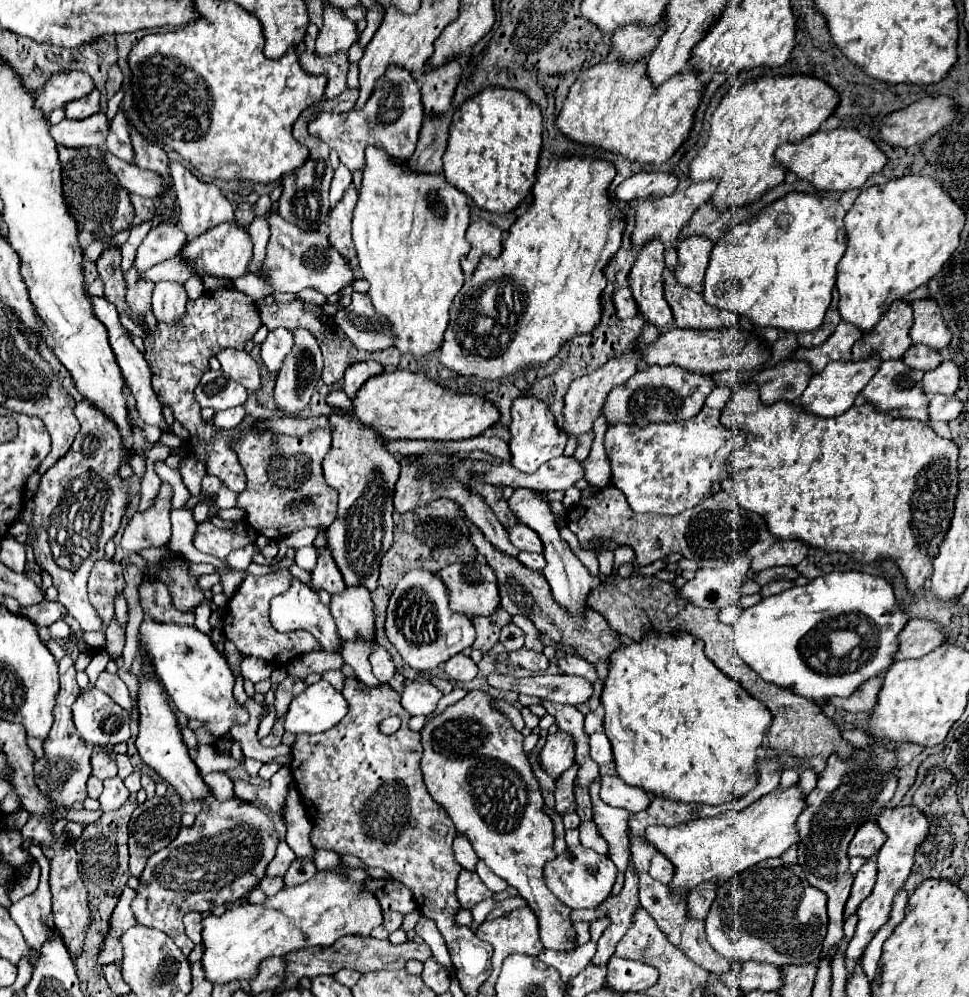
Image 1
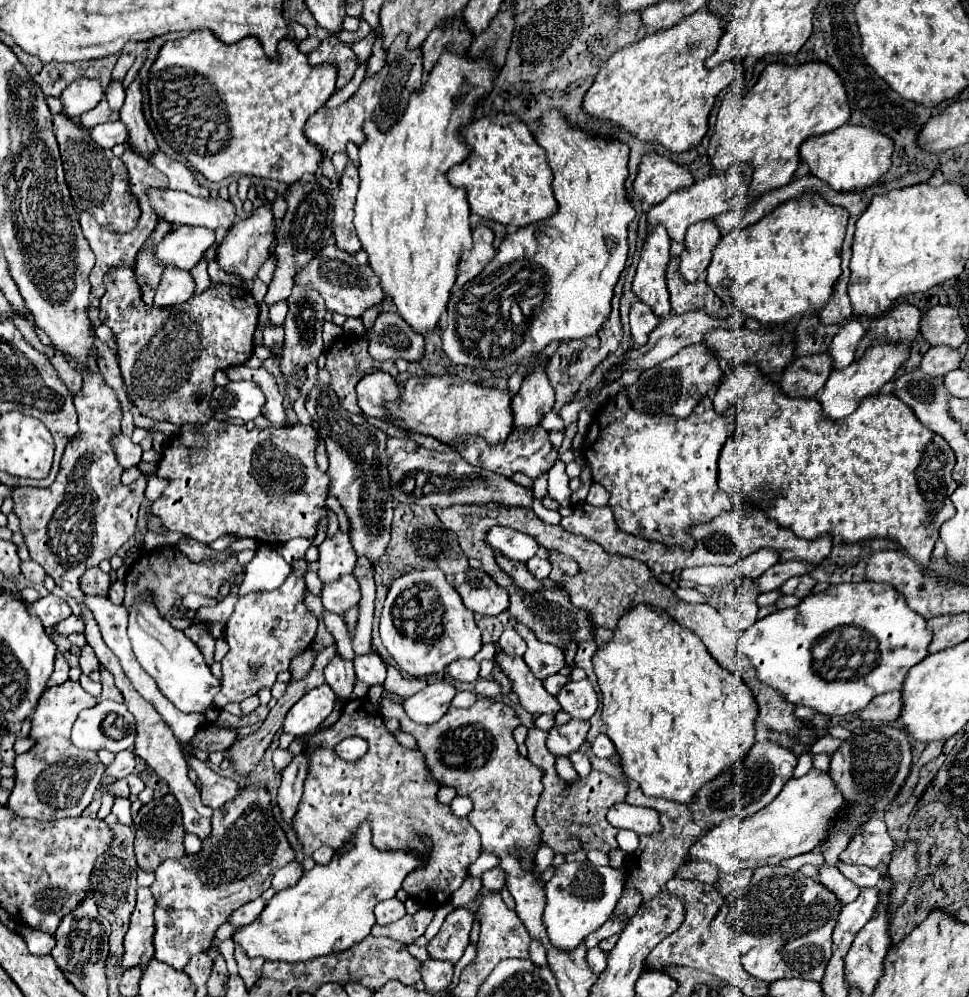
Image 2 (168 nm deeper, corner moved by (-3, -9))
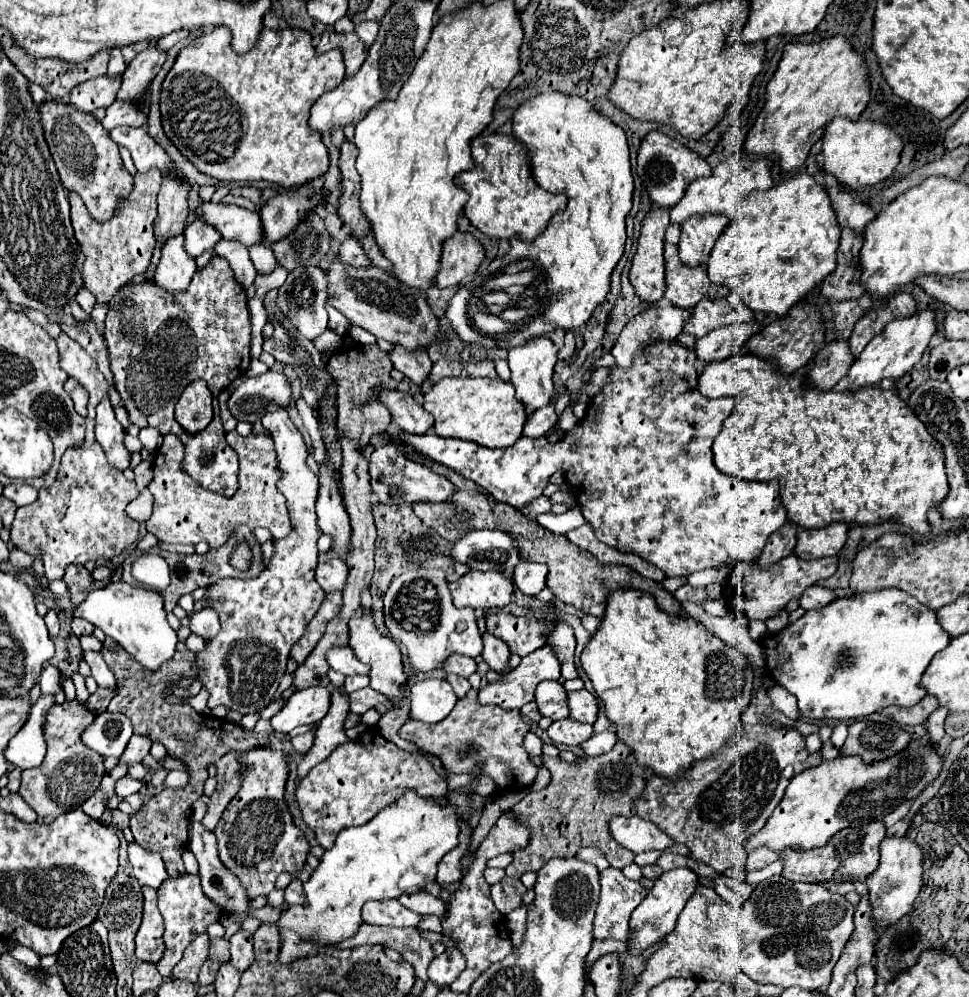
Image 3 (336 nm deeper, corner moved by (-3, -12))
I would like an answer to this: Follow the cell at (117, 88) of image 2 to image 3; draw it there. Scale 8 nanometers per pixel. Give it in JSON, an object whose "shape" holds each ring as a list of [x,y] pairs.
{"shape":[[[114,47],[114,49],[110,49],[110,61],[108,61],[108,75],[118,75],[118,73],[122,73],[126,69],[126,63],[124,63],[124,59],[122,59],[122,53],[120,53],[120,49],[118,47]]]}

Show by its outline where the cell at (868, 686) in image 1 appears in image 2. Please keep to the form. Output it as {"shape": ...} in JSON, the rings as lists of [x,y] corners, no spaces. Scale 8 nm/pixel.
{"shape":[[[888,692],[876,696],[864,710],[856,712],[862,720],[870,722],[894,722],[900,716],[900,692]]]}

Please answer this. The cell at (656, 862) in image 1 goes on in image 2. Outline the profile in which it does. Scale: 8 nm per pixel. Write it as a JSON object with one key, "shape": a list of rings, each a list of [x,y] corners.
{"shape":[[[688,862],[684,866],[680,866],[680,870],[676,870],[674,874],[676,878],[684,878],[684,880],[700,880],[700,882],[716,882],[720,878],[718,870],[708,864],[708,862]]]}

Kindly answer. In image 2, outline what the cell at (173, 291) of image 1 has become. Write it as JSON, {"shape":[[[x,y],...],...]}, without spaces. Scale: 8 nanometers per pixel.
{"shape":[[[168,268],[160,278],[160,286],[154,296],[156,306],[180,306],[194,294],[194,278],[186,270]]]}

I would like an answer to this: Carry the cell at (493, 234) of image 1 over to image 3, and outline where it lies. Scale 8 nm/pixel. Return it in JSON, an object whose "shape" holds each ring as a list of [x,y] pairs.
{"shape":[[[454,233],[442,245],[440,269],[436,273],[434,285],[456,287],[468,281],[470,275],[482,265],[484,249],[470,233]]]}

